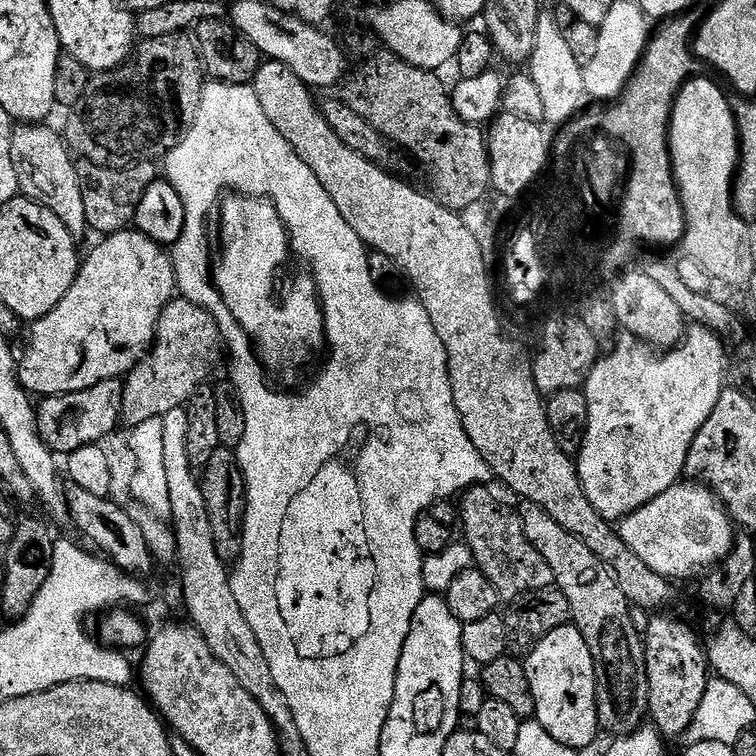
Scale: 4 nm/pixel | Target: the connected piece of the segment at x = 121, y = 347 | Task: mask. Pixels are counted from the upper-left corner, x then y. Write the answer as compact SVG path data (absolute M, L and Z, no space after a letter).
M135 230L113 232L92 253L83 257L80 273L74 286L66 290L66 298L42 319L31 325L28 345L20 352L19 375L21 386L36 398L65 396L71 392L85 392L98 382L127 377L152 347L156 327L162 310L177 295L176 275L169 249L163 244L146 238Z

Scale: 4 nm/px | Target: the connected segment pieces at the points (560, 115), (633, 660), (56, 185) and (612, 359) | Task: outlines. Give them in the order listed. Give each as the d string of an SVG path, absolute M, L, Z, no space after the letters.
M548 14L541 15L538 22L536 45L530 61L530 75L542 94L544 120L547 123L556 124L555 126L563 125L569 114L581 111L580 103L586 100L584 65L578 62L578 58L574 58L574 50L570 50L570 42L566 42L564 37L564 29Z
M529 500L523 501L518 508L520 518L524 521L524 529L526 530L526 538L530 538L532 545L538 550L538 554L542 554L542 558L550 566L552 578L555 587L566 594L566 598L570 602L570 610L572 611L571 623L576 625L576 629L582 634L582 638L586 638L586 646L590 646L590 654L594 658L594 670L596 671L596 705L598 706L598 718L600 719L600 727L605 733L609 732L609 737L619 738L621 736L629 736L637 730L649 719L648 714L648 679L646 678L646 654L644 653L644 637L640 636L631 621L631 607L627 598L622 594L622 590L618 586L618 582L612 576L608 568L594 554L590 554L590 550L578 538L574 538L574 534L570 534L566 530L562 530L562 526L558 526L558 522L554 522L554 518L550 518L550 514L546 514L546 510L542 510L538 506L534 506L534 502Z
M44 122L38 124L21 123L12 129L10 158L14 161L14 174L18 174L19 195L38 202L42 206L46 206L46 210L58 214L58 218L62 218L66 230L70 230L72 236L80 238L83 237L83 232L89 231L89 227L86 222L86 205L82 202L82 186L76 169L77 161L68 147L65 137L61 133L59 136L54 129L47 128L48 126Z
M699 326L689 327L685 331L684 339L675 348L661 352L653 350L645 341L634 335L620 334L616 337L614 346L609 347L596 361L591 374L588 375L588 380L582 386L588 407L588 425L586 426L584 441L580 447L580 455L575 457L575 462L582 482L582 490L586 490L586 498L590 498L590 506L594 506L594 510L598 510L598 514L602 514L602 518L606 518L610 522L619 522L624 517L629 516L631 512L646 506L646 502L658 498L658 494L662 494L673 488L675 484L681 483L686 466L686 454L690 454L690 446L694 442L698 430L702 430L702 422L706 422L706 418L710 418L710 410L714 410L714 406L718 406L718 398L726 387L724 352L720 349L720 344L722 344L721 337L708 328Z

